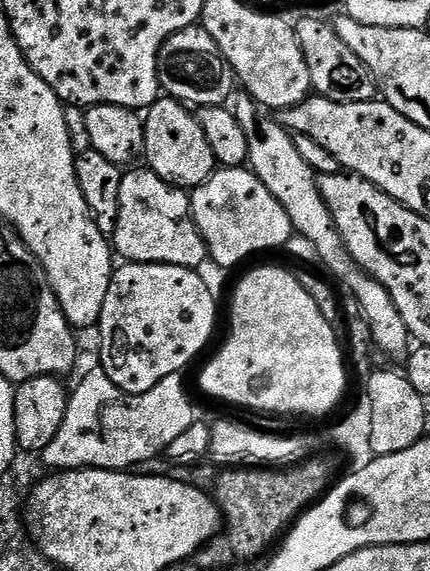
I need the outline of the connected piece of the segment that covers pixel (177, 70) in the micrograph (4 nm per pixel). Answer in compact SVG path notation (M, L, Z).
M200 24L171 35L171 39L163 43L157 56L157 78L168 96L189 107L225 105L228 97L234 96L233 68L227 63L223 51L219 51L219 43L215 43Z

